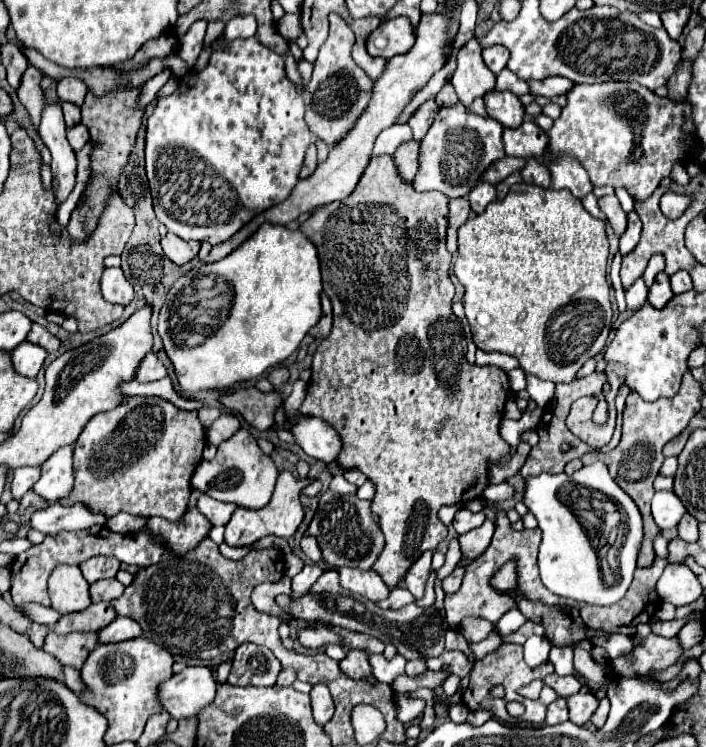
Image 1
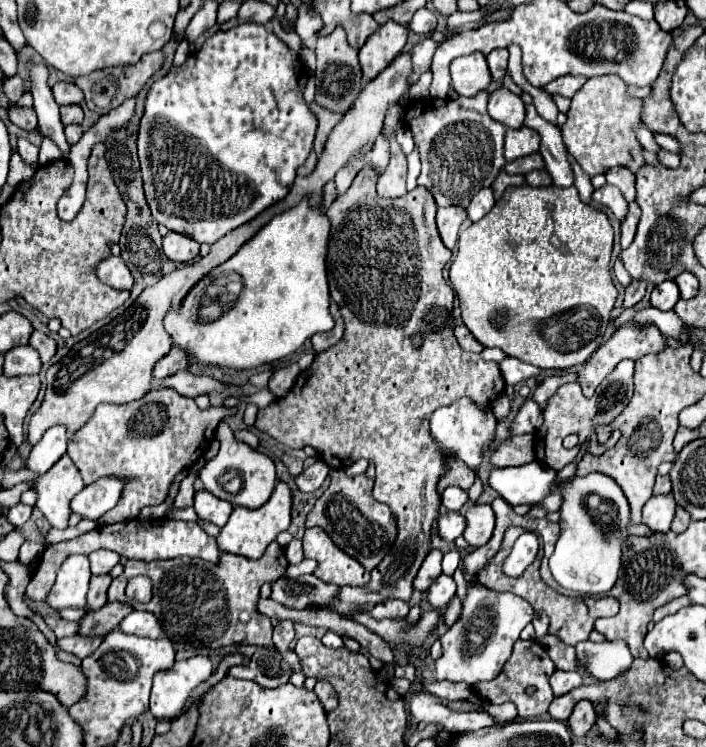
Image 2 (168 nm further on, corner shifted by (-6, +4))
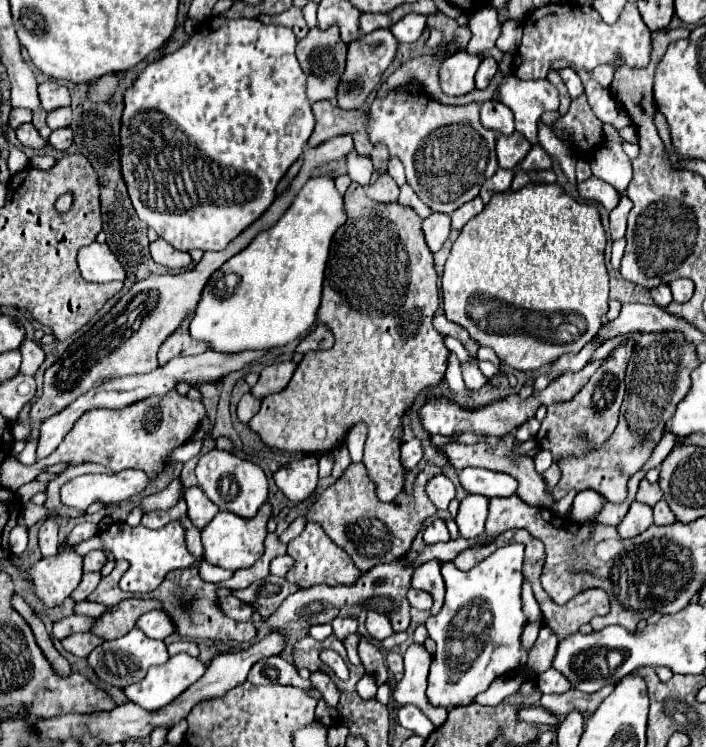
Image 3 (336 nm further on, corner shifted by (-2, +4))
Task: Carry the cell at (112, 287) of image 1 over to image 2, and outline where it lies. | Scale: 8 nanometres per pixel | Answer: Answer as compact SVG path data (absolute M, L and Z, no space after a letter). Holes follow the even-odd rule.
M108 256L106 260L96 264L96 276L104 284L116 288L116 290L130 290L134 284L134 278L130 270L126 268L124 260L120 256Z

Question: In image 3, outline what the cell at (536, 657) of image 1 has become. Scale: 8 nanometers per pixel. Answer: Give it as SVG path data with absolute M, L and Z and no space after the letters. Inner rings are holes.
M526 579L522 583L522 602L524 602L524 614L526 614L526 620L532 624L532 622L538 622L542 624L542 612L540 612L540 606L538 602L534 600L534 594L532 594L532 588Z

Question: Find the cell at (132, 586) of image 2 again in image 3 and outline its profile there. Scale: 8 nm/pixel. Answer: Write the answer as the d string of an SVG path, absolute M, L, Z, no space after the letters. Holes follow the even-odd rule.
M172 520L164 528L158 528L158 530L144 528L142 524L140 526L128 526L126 522L112 522L106 530L100 530L96 536L92 536L92 538L76 544L74 550L80 556L88 554L90 550L106 550L116 560L128 560L130 568L122 576L119 586L124 592L130 592L130 594L150 594L152 590L156 590L160 586L160 582L164 580L166 572L176 570L176 568L196 566L198 572L200 572L200 576L202 576L202 580L216 582L216 584L222 582L222 580L228 580L232 576L230 570L224 570L220 566L210 564L204 556L196 558L188 550L188 546L186 546L186 530L184 530L184 526L178 520Z

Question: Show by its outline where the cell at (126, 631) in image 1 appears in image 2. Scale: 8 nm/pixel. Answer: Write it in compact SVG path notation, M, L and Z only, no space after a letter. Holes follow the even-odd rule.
M134 610L128 614L122 624L118 626L126 634L136 634L136 636L148 636L148 638L160 638L162 636L162 626L158 624L158 618L150 612L138 612Z

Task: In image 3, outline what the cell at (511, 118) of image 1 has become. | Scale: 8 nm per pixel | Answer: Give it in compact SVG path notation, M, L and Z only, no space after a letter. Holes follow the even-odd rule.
M498 100L482 102L480 122L486 128L502 132L504 136L510 136L514 132L514 114L512 114L512 110L506 104L502 104Z

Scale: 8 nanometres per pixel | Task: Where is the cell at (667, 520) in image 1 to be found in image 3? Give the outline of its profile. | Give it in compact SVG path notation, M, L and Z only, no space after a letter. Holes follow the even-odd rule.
M632 502L626 518L622 520L622 524L618 526L618 534L622 538L634 538L638 534L642 534L644 530L648 530L654 524L654 512L652 506L642 504L642 502Z

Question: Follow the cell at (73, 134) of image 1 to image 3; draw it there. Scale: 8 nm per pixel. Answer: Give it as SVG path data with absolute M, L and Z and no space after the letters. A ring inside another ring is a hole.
M58 128L52 132L48 140L56 150L68 150L72 144L72 130L70 128Z

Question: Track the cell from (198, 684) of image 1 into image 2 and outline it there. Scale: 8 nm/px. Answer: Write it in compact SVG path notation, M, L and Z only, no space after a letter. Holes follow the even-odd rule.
M192 656L178 660L170 670L156 672L152 694L150 694L150 712L154 718L164 720L176 716L190 692L208 680L212 674L212 662L208 656Z

